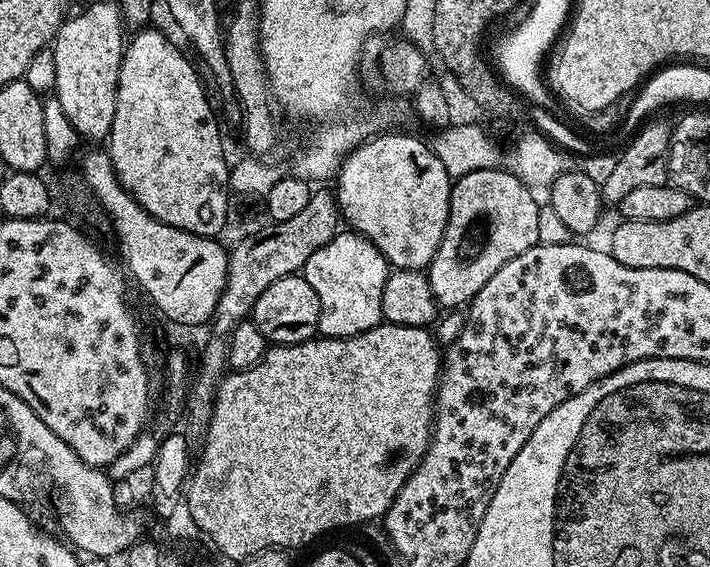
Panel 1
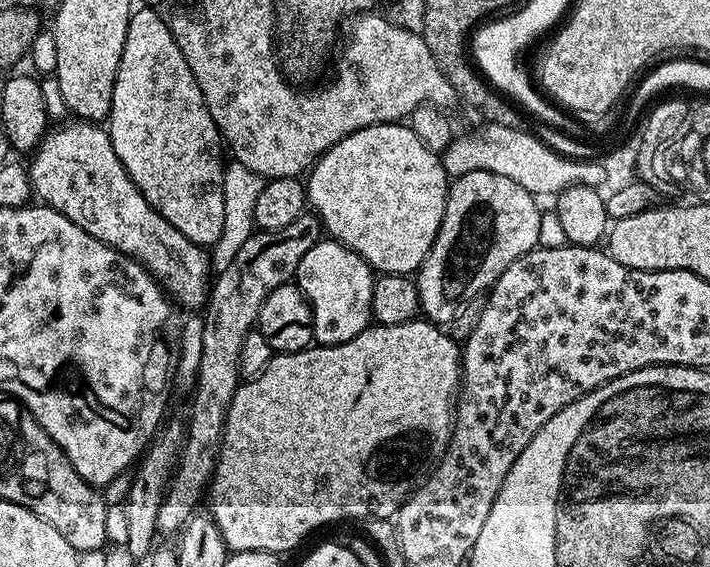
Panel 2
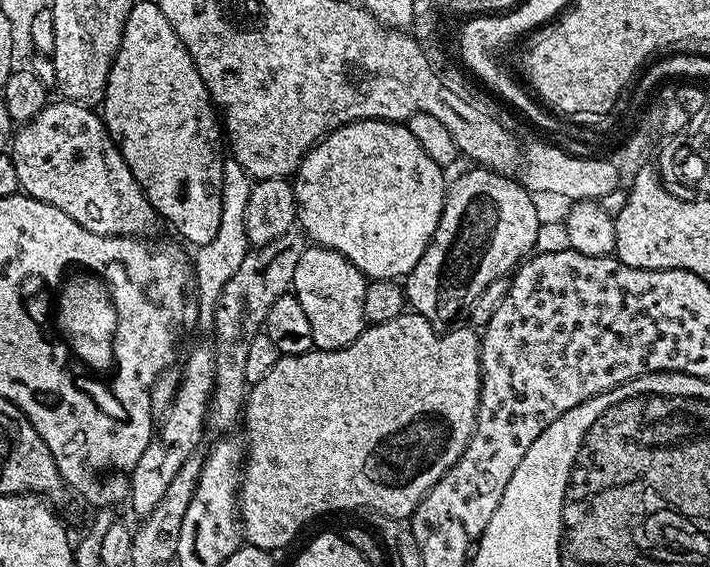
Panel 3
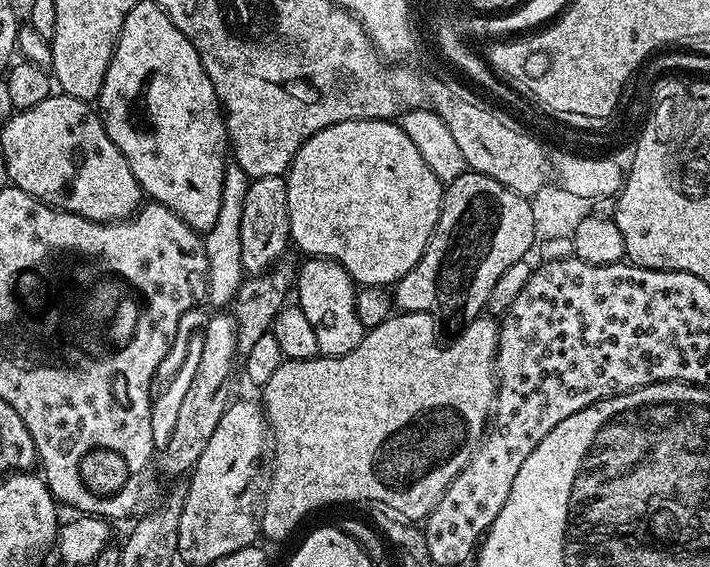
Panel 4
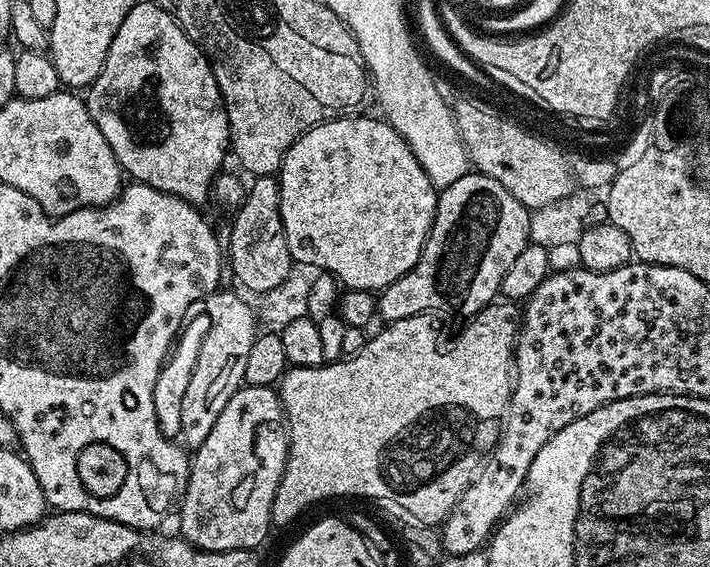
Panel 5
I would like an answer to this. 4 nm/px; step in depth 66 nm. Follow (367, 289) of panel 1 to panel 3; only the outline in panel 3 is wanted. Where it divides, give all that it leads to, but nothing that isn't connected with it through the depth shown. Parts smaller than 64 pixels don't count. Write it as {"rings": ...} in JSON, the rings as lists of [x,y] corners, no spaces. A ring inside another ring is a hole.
{"rings":[[[319,246],[305,247],[298,266],[294,266],[291,295],[302,302],[306,319],[314,334],[313,349],[325,352],[345,348],[354,338],[363,334],[366,327],[362,301],[366,299],[366,286],[369,279],[358,270],[345,256],[329,248]]]}

